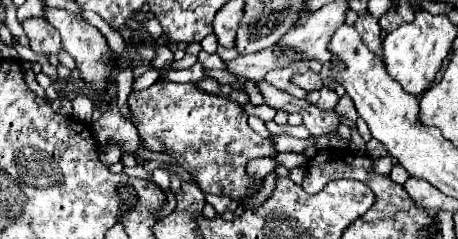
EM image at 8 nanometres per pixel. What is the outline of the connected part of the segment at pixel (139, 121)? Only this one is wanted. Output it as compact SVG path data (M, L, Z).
M158 80L148 90L132 92L128 104L146 148L172 154L202 192L244 202L248 200L248 188L256 186L256 180L246 172L248 162L264 156L274 158L278 154L272 140L258 136L248 126L248 114L238 102L228 96L208 94L196 84Z

